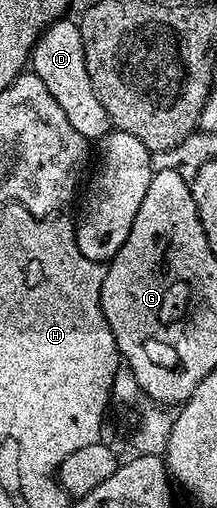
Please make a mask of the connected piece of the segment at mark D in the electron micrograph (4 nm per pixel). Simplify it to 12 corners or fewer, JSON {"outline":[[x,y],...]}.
{"outline":[[46,24],[28,64],[68,122],[97,142],[112,125],[90,85],[78,25]]}

